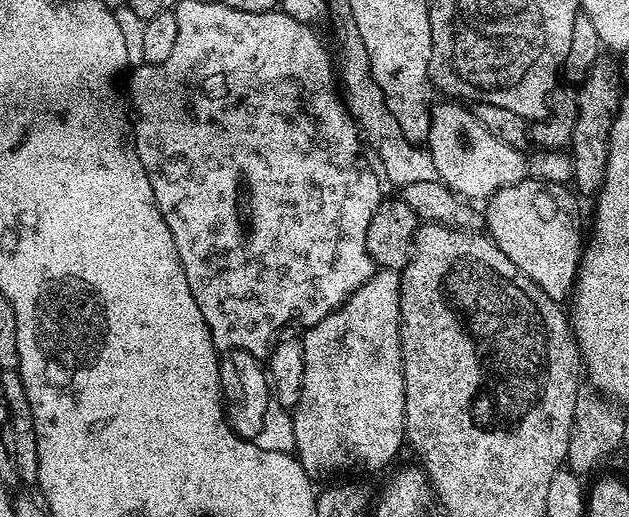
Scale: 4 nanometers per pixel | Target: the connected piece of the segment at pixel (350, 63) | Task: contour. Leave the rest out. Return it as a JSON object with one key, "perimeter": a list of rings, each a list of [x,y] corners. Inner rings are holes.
{"perimeter":[[[352,24],[346,25],[343,32],[343,50],[345,60],[343,62],[343,80],[352,96],[353,112],[356,116],[358,125],[371,135],[377,137],[377,146],[382,162],[385,164],[384,177],[397,185],[397,188],[403,188],[407,184],[423,184],[424,182],[438,181],[437,160],[428,149],[420,145],[408,142],[399,124],[392,116],[386,106],[385,94],[378,88],[377,82],[373,78],[370,70],[370,57],[367,54],[367,48],[363,45],[363,40],[358,34],[358,30]]]}

